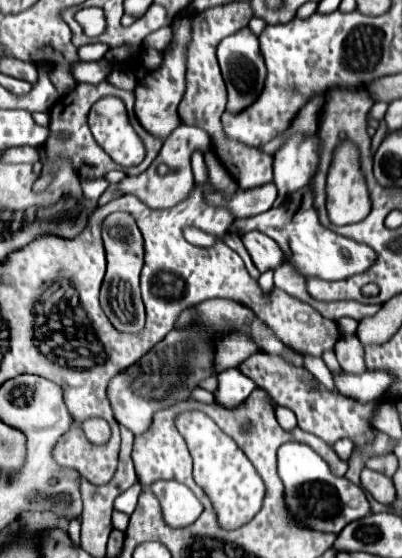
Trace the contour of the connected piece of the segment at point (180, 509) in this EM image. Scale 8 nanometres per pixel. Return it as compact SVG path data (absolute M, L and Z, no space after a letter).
M157 481L151 485L151 493L161 503L161 515L165 525L181 529L191 525L203 511L193 491L179 481Z

